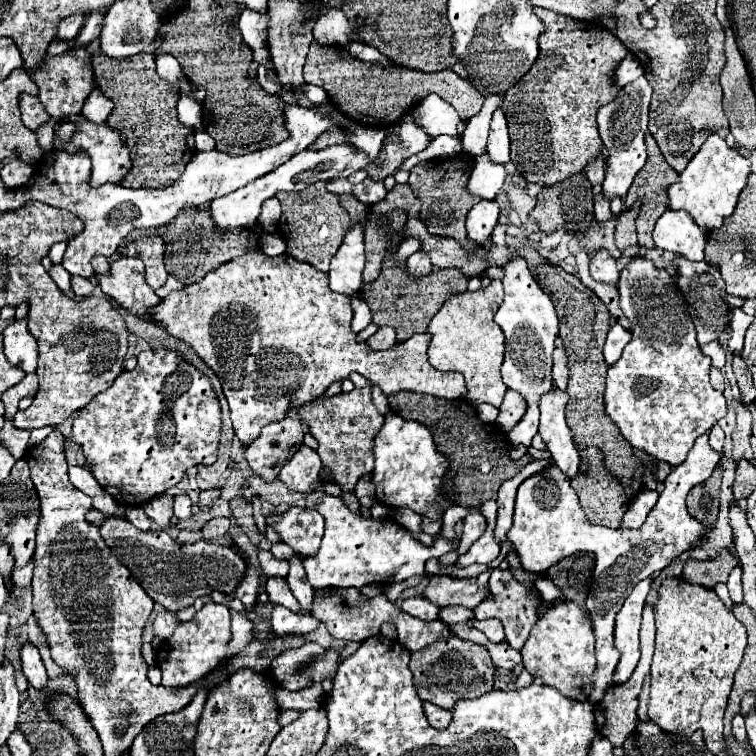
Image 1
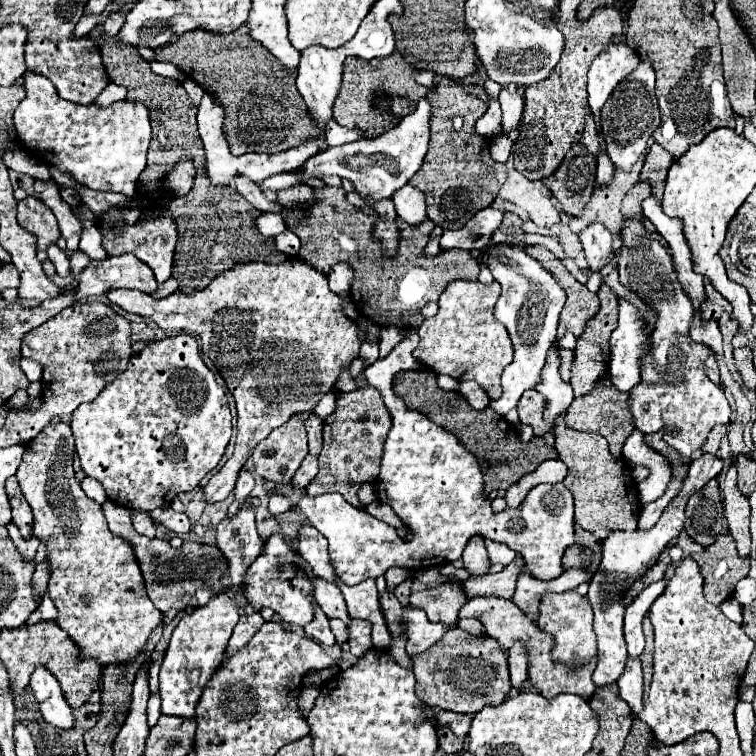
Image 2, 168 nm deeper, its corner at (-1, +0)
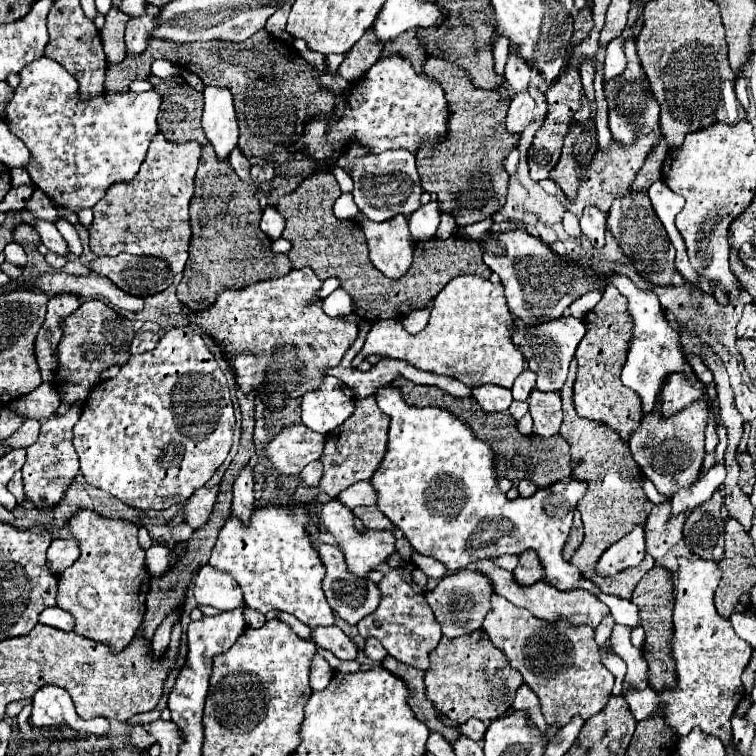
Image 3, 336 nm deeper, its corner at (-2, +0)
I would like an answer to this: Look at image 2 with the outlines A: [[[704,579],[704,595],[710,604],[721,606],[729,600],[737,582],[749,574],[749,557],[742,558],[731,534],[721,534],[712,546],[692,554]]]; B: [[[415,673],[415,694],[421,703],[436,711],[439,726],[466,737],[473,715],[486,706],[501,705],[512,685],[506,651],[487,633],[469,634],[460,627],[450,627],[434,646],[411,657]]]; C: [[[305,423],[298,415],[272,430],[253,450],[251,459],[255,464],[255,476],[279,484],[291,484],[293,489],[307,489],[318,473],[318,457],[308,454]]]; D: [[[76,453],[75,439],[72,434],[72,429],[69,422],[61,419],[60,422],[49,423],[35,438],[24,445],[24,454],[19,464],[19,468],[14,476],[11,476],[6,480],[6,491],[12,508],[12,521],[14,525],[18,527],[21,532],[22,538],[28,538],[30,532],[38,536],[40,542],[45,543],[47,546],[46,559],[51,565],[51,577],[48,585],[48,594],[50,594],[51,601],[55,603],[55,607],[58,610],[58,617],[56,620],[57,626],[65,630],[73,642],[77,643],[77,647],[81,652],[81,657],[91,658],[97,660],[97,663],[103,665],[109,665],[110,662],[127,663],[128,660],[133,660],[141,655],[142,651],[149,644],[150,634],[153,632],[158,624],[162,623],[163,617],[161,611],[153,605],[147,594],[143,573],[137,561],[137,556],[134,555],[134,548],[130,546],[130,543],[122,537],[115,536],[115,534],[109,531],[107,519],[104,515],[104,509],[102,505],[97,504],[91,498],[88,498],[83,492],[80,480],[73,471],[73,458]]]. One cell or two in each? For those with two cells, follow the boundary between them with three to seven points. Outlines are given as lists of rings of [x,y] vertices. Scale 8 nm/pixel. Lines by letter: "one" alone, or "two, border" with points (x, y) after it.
A: one
B: two, border (436, 711), (438, 709), (445, 709), (460, 713), (470, 713), (472, 715)
C: two, border (308, 454), (294, 472), (291, 483)
D: two, border (15, 475), (21, 493), (30, 507), (33, 530)

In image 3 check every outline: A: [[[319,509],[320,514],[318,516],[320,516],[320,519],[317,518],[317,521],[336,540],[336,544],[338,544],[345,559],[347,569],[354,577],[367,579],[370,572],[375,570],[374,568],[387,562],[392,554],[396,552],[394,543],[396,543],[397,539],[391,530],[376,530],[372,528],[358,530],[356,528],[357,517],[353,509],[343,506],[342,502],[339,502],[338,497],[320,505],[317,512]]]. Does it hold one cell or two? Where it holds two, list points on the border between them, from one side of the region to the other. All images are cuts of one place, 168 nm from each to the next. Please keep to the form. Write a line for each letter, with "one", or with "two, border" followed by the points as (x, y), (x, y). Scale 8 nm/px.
A: one

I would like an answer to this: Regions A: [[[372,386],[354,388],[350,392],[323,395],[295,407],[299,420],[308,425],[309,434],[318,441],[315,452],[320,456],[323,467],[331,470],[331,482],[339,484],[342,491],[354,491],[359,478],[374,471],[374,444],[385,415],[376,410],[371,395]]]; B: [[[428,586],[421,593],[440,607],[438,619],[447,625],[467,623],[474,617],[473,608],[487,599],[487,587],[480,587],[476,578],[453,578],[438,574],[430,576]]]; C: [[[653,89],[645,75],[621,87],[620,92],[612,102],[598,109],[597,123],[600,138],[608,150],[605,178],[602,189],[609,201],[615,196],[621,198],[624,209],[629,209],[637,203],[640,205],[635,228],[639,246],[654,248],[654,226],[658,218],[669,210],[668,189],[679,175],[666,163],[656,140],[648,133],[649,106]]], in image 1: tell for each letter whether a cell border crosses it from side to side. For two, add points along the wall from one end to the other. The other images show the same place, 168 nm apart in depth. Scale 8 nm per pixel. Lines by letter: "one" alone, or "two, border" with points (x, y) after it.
A: one
B: two, border (441, 609), (445, 605), (452, 604), (463, 605), (472, 609)
C: two, border (647, 132), (644, 135), (645, 162), (633, 177), (624, 199)

